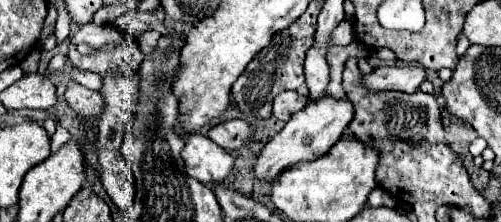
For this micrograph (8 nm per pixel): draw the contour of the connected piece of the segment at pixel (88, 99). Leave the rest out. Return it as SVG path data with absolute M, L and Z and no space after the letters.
M74 81L69 83L64 98L68 106L84 120L100 118L104 110L104 98L100 92L87 89Z

